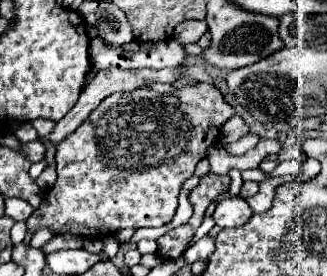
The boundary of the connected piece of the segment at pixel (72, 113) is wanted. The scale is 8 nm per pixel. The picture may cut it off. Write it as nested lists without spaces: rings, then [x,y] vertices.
[[[108,69],[108,71],[98,71],[98,75],[86,85],[86,89],[80,93],[80,99],[78,99],[78,103],[68,111],[68,115],[64,115],[58,123],[56,123],[56,127],[52,129],[52,133],[50,135],[46,135],[46,137],[42,137],[40,141],[42,143],[54,143],[54,145],[58,145],[60,141],[64,141],[72,131],[76,131],[76,127],[88,117],[88,113],[92,113],[98,105],[100,105],[100,101],[104,99],[104,97],[108,97],[108,95],[112,95],[112,93],[124,93],[124,91],[134,91],[134,89],[138,89],[138,87],[148,87],[148,85],[152,85],[152,83],[156,83],[156,81],[160,81],[160,83],[174,83],[174,81],[178,81],[180,79],[180,69],[162,69],[162,71],[156,71],[156,69],[132,69],[132,71],[120,71],[120,69]]]

